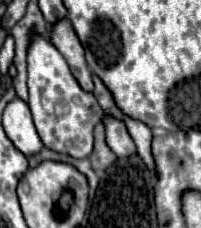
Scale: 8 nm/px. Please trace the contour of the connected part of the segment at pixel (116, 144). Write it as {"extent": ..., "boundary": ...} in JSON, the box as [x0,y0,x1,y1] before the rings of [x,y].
{"extent":[104,113,136,157],"boundary":[[[106,113],[104,115],[104,123],[106,123],[106,143],[108,147],[118,155],[118,157],[128,157],[136,153],[136,145],[124,125],[122,119]]]}

